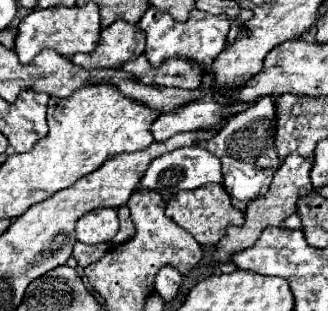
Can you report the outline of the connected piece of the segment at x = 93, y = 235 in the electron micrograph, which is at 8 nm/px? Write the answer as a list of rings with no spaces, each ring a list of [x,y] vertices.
[[[100,208],[82,216],[76,224],[76,238],[84,244],[110,242],[118,232],[118,216],[114,208]]]

